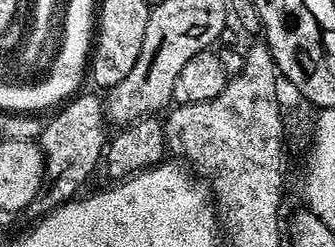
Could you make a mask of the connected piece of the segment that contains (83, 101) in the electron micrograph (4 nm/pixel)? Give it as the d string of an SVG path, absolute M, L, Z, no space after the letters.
M81 93L79 96L73 97L67 104L61 105L55 111L57 114L39 131L38 145L44 151L46 185L37 194L36 199L23 210L23 217L28 217L28 220L39 220L52 210L57 210L63 202L71 202L73 198L77 197L78 192L83 191L80 189L87 184L88 177L96 170L96 165L99 162L101 165L102 159L105 157L106 134L104 138L104 126L106 127L106 119L104 117L104 103L99 97L96 99L92 94L83 94Z

